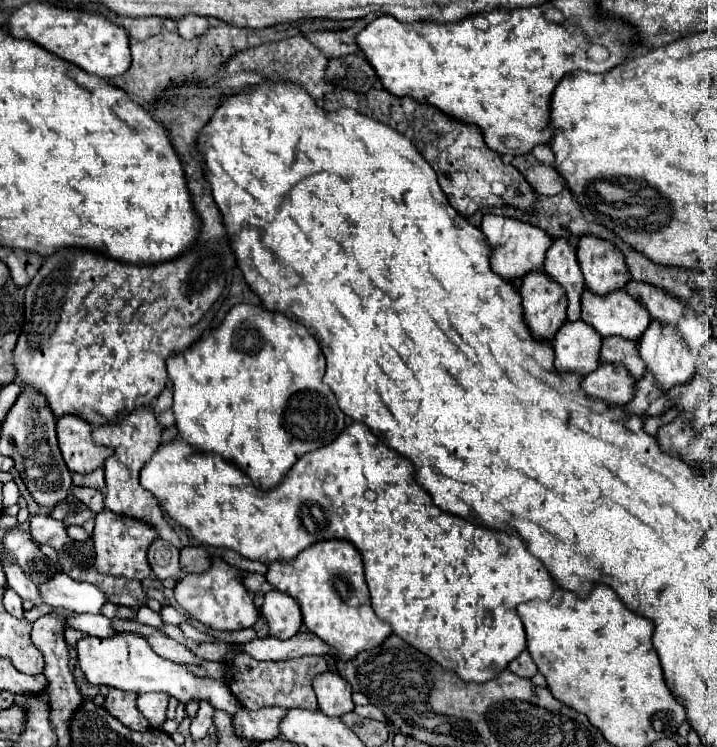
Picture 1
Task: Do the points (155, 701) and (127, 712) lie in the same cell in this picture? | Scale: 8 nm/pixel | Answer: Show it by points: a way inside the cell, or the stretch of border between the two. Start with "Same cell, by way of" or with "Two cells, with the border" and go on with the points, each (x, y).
Two cells, with the border (138, 695), (136, 701), (137, 708), (139, 709), (139, 712), (143, 716), (145, 716), (145, 718), (147, 718), (151, 728)

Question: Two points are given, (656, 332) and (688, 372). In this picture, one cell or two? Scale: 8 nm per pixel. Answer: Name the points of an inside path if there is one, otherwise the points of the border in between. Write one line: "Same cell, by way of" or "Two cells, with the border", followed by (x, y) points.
Same cell, by way of (650, 359), (674, 375)

